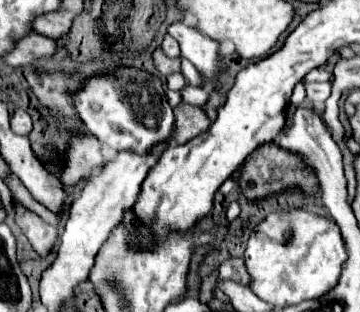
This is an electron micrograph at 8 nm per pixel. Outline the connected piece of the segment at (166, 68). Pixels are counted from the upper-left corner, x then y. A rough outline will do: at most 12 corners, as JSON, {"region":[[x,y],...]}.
{"region":[[160,49],[152,53],[154,67],[162,77],[180,73],[180,59],[166,57]]}

